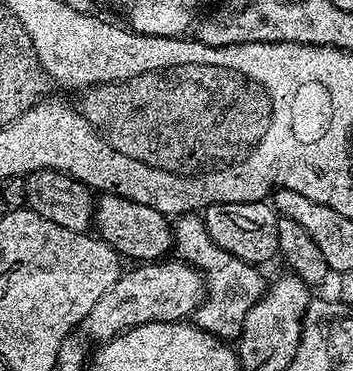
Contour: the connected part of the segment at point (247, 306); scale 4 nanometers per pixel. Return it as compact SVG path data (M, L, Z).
M196 213L182 214L172 223L172 227L176 257L195 267L205 278L205 299L193 311L192 321L199 329L217 338L237 339L247 312L251 312L254 304L265 295L267 278L257 271L260 269L254 263L239 260L239 256L231 256L231 252L219 248L207 232L204 217Z

